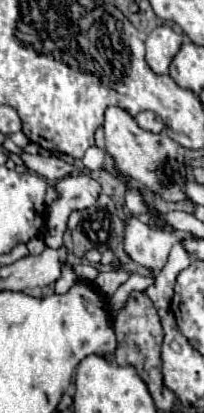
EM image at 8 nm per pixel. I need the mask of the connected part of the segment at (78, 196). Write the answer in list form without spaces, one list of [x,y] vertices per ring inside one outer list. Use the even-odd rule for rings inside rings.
[[[84,173],[68,175],[62,181],[58,181],[54,187],[60,197],[48,207],[48,233],[44,235],[44,243],[48,247],[62,245],[62,235],[66,231],[68,215],[74,209],[92,207],[102,191],[100,183]]]

